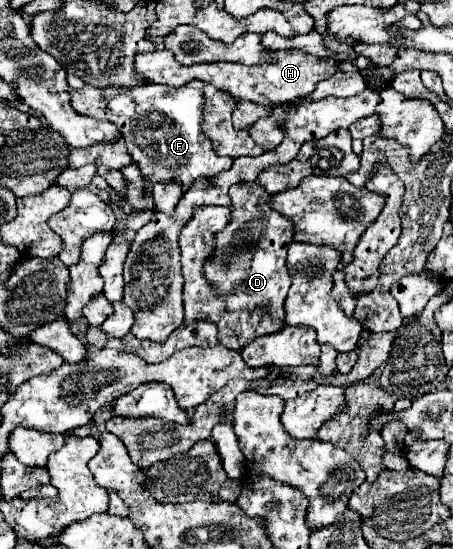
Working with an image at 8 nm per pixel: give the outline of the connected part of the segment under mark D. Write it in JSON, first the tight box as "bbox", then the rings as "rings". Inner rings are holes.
{"bbox":[203,182,293,322],"rings":[[[255,182],[233,184],[233,188],[229,188],[229,194],[231,194],[231,220],[221,232],[215,234],[215,250],[213,256],[209,256],[209,260],[205,260],[203,264],[203,276],[207,278],[215,296],[225,302],[227,312],[235,310],[253,312],[255,308],[265,308],[265,312],[269,312],[273,320],[285,322],[283,302],[291,286],[291,276],[285,268],[285,256],[289,244],[293,242],[293,224],[285,216],[279,216],[275,210],[271,210],[269,194]]]}

